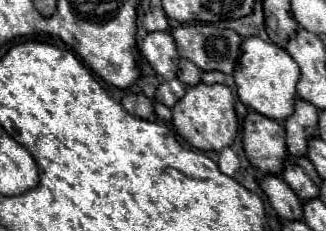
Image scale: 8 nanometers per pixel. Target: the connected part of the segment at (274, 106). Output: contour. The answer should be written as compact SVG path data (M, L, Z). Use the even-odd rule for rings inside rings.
M249 37L241 45L239 65L241 67L233 73L233 79L237 83L237 95L241 103L273 121L285 121L293 113L297 101L295 87L301 77L299 65L293 61L293 57L275 43L263 41L259 37Z

